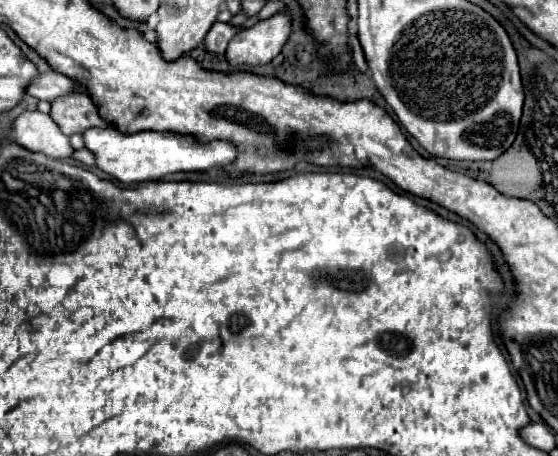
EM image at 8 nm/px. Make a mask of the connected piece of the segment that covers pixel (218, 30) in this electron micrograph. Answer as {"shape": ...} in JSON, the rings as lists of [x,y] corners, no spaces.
{"shape":[[[216,22],[216,24],[210,28],[210,32],[206,34],[202,46],[204,46],[204,50],[206,50],[208,54],[214,54],[214,56],[224,54],[226,46],[228,46],[228,42],[230,42],[230,38],[232,38],[234,34],[238,34],[238,28],[236,28],[236,26]]]}

